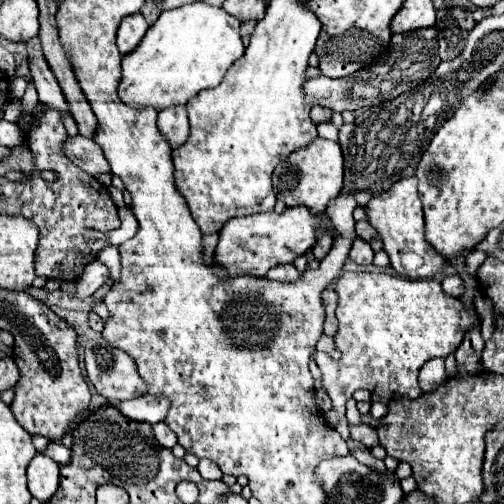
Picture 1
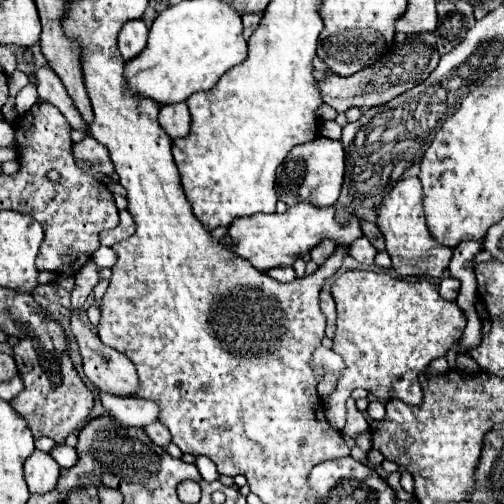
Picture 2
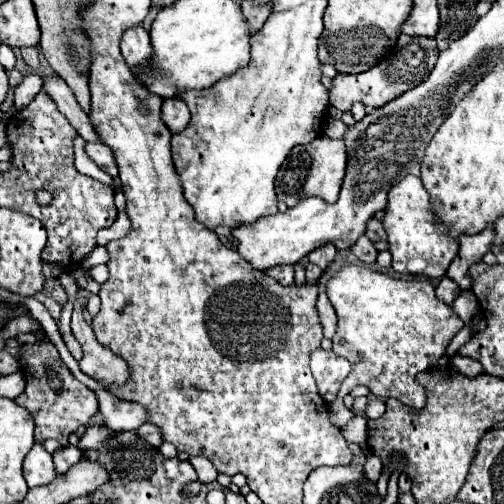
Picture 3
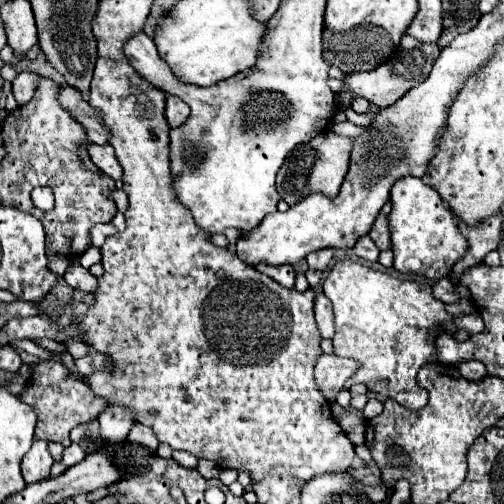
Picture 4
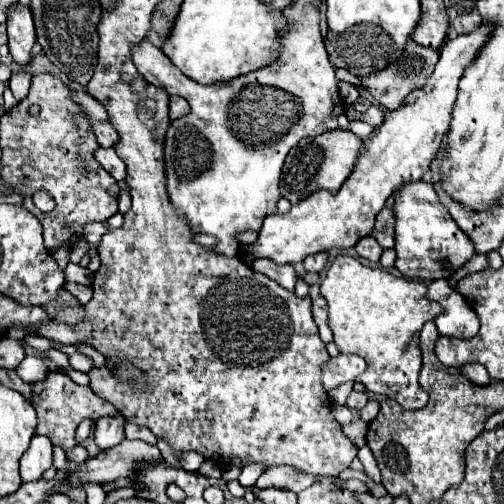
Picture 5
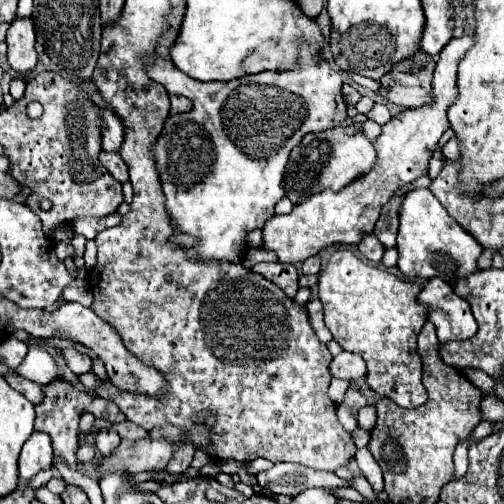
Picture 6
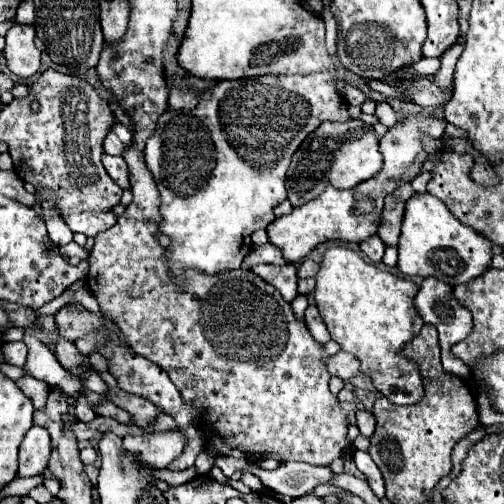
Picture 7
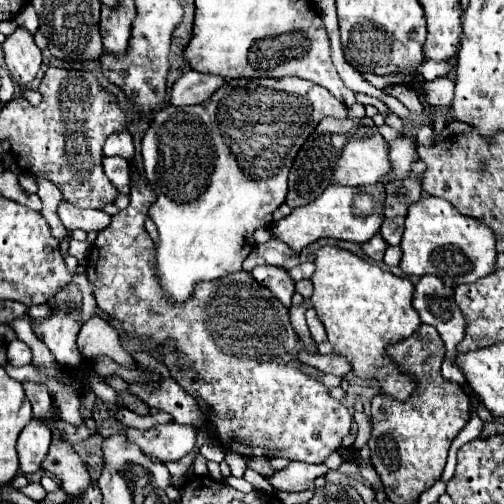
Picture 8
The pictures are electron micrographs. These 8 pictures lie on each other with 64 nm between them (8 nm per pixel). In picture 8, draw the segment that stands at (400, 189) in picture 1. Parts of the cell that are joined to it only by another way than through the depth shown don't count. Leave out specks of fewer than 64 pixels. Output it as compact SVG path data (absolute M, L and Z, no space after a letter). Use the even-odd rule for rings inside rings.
M432 196L420 198L408 208L400 250L400 270L404 274L434 274L452 288L488 276L490 272L494 272L496 262L496 238L490 228L480 224L480 220L460 216L460 212L452 208L450 202Z

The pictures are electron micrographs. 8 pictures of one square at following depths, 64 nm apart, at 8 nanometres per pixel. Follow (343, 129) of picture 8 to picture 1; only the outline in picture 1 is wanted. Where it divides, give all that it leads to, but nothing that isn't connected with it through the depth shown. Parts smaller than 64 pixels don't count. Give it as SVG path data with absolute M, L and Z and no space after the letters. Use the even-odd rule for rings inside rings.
M316 138L308 148L292 152L284 162L280 162L272 174L274 192L286 206L306 206L312 214L326 210L328 202L342 190L342 150L338 142Z

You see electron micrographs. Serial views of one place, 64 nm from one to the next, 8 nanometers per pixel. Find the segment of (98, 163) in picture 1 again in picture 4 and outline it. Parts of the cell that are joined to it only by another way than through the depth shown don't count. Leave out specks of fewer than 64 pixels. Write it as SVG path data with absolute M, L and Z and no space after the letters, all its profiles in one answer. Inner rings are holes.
M90 144L90 146L88 146L88 154L90 154L92 162L94 162L104 174L108 174L108 176L114 178L114 180L120 180L120 178L122 178L122 166L118 164L118 160L116 160L114 150L112 150L110 144L104 144L104 146Z

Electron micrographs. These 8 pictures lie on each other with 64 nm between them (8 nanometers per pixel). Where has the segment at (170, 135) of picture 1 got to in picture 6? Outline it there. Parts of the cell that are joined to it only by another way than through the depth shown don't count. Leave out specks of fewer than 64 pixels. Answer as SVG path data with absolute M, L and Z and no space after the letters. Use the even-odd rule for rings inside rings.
M170 96L170 102L172 102L172 108L170 108L170 114L180 114L180 112L188 112L192 108L190 100L184 98L184 96Z

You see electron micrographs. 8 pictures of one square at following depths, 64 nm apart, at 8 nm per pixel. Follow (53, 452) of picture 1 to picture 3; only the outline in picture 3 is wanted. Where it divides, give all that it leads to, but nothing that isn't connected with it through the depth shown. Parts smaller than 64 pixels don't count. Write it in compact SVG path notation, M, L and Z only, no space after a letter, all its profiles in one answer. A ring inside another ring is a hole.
M64 446L64 448L56 450L52 456L54 456L54 464L56 464L58 474L68 472L68 468L72 468L72 464L82 460L82 452L78 446Z

